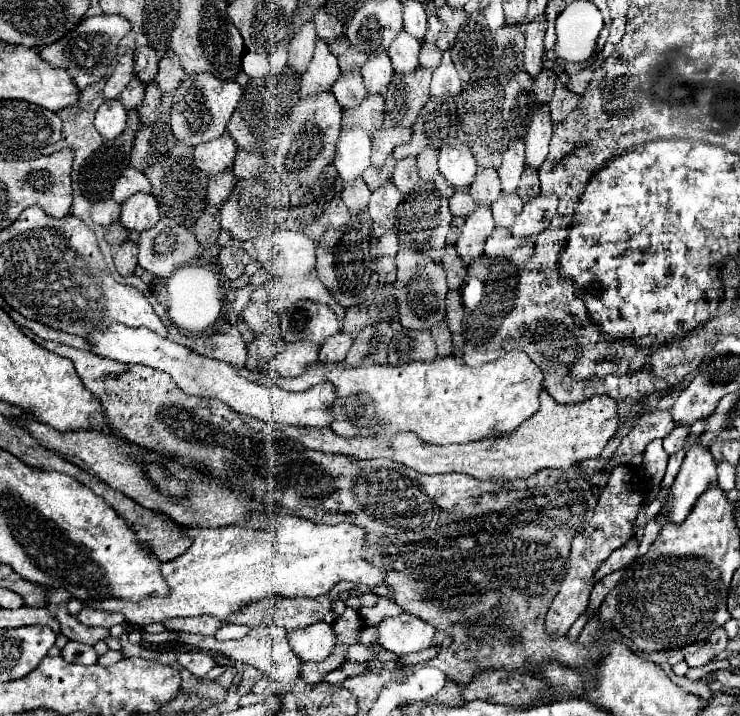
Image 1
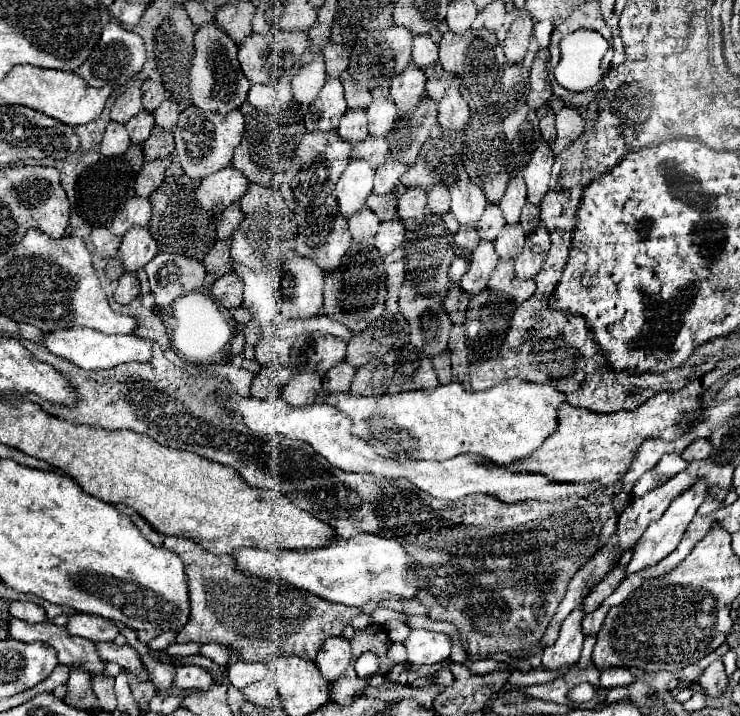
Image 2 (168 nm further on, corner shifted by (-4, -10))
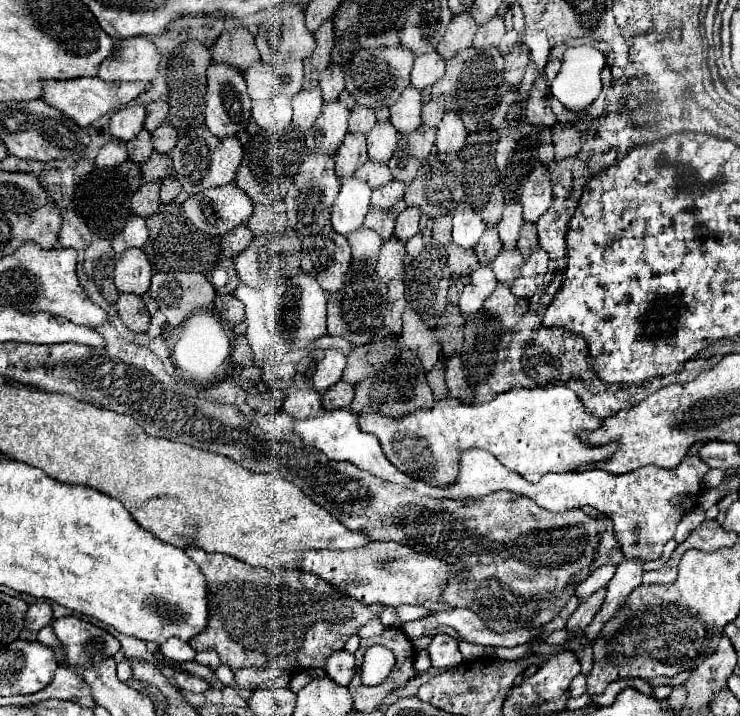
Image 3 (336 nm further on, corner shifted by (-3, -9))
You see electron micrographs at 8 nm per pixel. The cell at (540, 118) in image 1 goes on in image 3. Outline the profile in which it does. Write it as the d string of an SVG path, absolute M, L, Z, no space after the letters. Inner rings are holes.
M541 162L533 168L529 178L525 180L521 204L523 204L523 218L527 222L537 222L541 214L549 208L551 202L551 184L549 184L549 168Z

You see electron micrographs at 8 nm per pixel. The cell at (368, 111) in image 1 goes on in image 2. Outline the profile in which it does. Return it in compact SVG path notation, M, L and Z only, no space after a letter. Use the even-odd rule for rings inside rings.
M368 135L368 139L364 139L352 149L350 159L366 159L372 165L372 169L378 169L386 163L388 155L390 155L390 147L387 138Z

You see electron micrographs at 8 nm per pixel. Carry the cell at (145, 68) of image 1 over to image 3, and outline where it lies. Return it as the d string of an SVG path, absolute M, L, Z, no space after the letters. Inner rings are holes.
M153 100L147 104L147 118L145 118L145 128L153 132L165 118L167 118L169 106L165 100Z

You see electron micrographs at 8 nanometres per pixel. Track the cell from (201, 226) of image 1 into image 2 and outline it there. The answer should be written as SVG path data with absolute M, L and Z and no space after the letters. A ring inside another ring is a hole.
M216 241L212 245L212 249L206 253L206 257L202 259L202 265L206 267L208 273L222 277L226 273L230 273L232 269L232 259L230 259L230 241Z

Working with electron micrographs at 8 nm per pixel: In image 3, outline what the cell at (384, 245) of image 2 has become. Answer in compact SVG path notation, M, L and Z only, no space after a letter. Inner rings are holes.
M389 238L387 242L381 244L381 252L377 258L377 274L381 274L385 282L397 278L401 274L403 258L405 258L405 242L401 242L399 238Z

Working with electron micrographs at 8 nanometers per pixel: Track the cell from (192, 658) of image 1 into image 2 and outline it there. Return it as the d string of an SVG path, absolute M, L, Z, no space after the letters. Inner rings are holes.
M178 667L174 685L178 689L210 689L212 687L212 675L202 667Z

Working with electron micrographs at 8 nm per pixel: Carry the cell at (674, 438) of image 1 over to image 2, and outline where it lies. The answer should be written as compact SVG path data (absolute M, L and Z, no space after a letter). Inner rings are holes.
M698 439L698 441L690 443L690 445L686 447L686 451L682 453L682 457L684 457L686 461L704 459L706 455L710 455L710 441L706 441L706 439Z

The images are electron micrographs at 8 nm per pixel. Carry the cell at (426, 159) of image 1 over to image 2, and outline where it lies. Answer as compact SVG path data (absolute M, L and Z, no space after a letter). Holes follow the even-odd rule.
M440 183L431 189L427 204L432 214L443 215L450 211L450 194L448 188Z

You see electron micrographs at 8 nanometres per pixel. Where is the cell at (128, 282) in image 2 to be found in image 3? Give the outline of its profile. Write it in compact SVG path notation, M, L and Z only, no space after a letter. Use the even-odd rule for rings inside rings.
M123 292L123 294L119 294L115 308L117 308L119 318L125 322L127 328L131 328L135 332L145 332L149 328L149 312L147 312L141 296Z

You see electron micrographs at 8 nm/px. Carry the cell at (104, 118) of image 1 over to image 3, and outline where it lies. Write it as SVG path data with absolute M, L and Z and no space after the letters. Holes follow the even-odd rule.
M113 138L109 140L97 154L95 162L99 168L113 168L113 166L119 166L121 162L127 160L127 146L125 142L121 142L119 138Z

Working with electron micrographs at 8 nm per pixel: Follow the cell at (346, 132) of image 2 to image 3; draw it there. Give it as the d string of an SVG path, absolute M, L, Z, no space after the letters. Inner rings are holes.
M345 134L339 150L335 152L335 164L337 174L341 180L353 176L357 166L361 166L367 160L367 148L365 148L365 136L363 134Z

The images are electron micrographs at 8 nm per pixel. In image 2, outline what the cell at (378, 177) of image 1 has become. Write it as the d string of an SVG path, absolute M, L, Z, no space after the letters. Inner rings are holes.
M396 193L388 195L370 195L366 207L378 215L380 221L390 221L396 217Z

